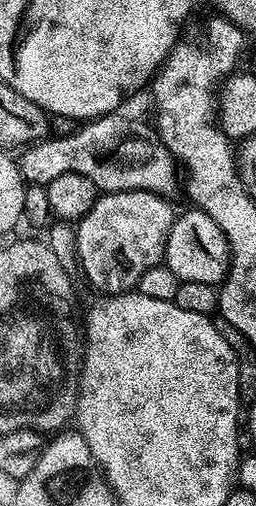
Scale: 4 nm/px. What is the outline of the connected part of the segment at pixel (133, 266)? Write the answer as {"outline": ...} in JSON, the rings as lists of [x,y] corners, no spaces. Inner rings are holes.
{"outline":[[[145,188],[99,195],[94,207],[87,210],[76,224],[76,260],[80,268],[82,264],[82,272],[90,279],[92,287],[99,288],[102,294],[133,292],[137,289],[140,278],[144,278],[144,270],[152,270],[152,266],[163,263],[168,234],[176,215],[176,209],[170,202],[167,197],[147,192]]]}

